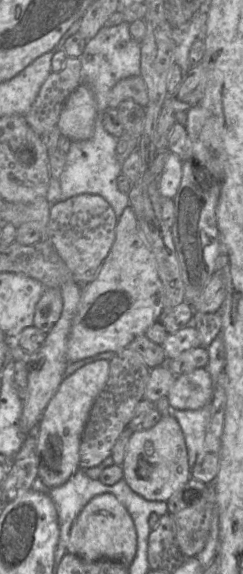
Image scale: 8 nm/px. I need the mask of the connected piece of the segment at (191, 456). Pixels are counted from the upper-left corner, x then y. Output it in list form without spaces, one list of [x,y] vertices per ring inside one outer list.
[[[208,404],[198,410],[171,409],[171,415],[178,421],[183,432],[191,473],[191,468],[204,443],[211,417],[211,405]]]

